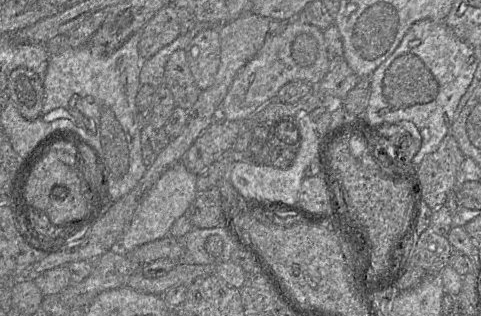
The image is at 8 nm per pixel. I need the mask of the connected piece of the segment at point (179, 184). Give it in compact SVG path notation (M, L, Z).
M178 161L170 166L142 199L139 207L133 215L130 224L122 234L116 249L121 250L123 253L129 253L138 246L169 235L173 223L187 212L195 200L198 194L196 189L196 181L197 175L190 172L181 161Z

